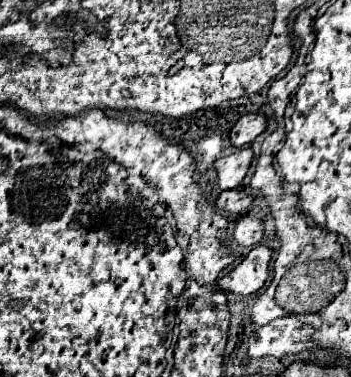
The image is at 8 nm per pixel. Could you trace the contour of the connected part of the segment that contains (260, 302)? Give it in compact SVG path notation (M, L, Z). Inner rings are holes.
M267 291L261 293L259 299L255 301L255 307L253 307L253 323L255 325L265 325L265 323L275 321L275 307L269 301L273 301L273 295L269 295Z

